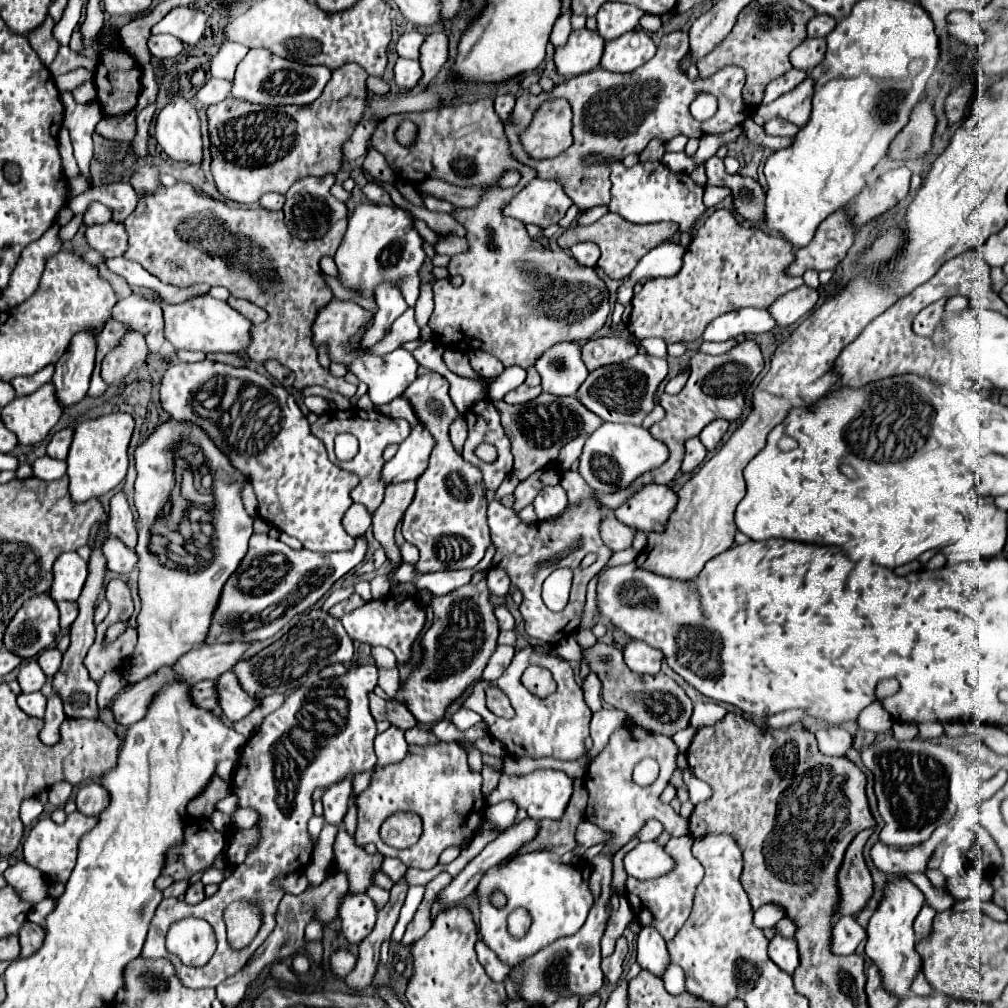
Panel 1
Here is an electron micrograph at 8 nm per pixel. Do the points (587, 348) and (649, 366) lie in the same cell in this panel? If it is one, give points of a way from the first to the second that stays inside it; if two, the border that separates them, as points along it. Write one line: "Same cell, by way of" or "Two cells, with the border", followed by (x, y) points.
Two cells, with the border (589, 372), (594, 371), (594, 369), (598, 369), (598, 367), (628, 361), (628, 359), (635, 357), (639, 353)

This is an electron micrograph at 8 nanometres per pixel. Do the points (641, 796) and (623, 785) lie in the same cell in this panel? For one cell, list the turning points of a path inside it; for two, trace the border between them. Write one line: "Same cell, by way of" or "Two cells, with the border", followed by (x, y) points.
Same cell, by way of (632, 792)

